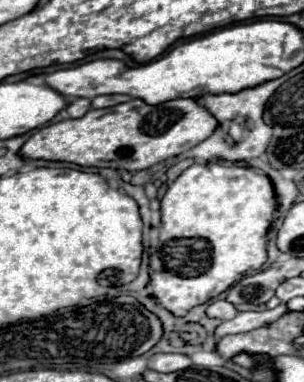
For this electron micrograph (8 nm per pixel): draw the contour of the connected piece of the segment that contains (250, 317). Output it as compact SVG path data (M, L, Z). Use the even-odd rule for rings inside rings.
M279 304L273 310L259 310L259 312L239 312L235 318L221 322L215 328L215 340L221 340L227 334L241 334L241 332L251 332L257 330L261 326L267 326L271 322L275 322L279 316L283 316L287 312L285 304Z

